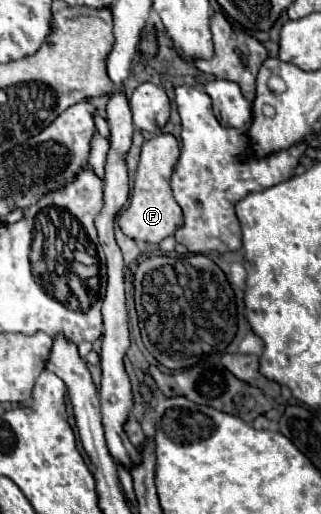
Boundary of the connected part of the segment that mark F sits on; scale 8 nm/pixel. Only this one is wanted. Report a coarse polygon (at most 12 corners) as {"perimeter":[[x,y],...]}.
{"perimeter":[[162,132],[142,144],[126,236],[158,244],[182,224],[170,188],[180,148]]}

